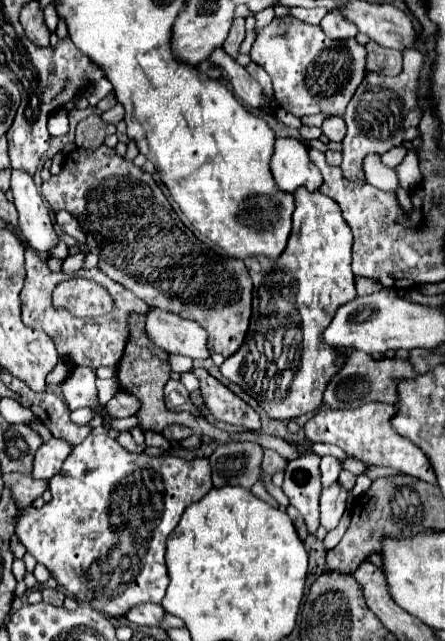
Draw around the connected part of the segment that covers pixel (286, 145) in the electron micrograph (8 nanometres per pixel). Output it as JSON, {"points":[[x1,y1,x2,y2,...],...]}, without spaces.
{"points":[[277,139,271,159,271,173,279,189,293,193,299,187,317,191,321,187,321,171,309,159,309,147,301,139]]}

